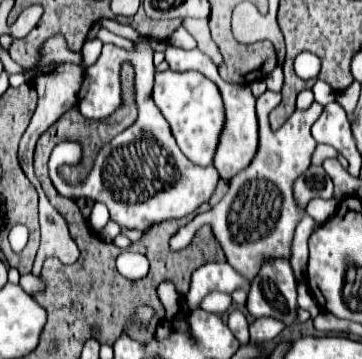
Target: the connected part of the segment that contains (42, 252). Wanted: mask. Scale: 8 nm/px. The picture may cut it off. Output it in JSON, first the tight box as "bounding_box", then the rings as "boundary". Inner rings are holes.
{"bounding_box":[32,189,80,275],"boundary":[[[38,189],[40,195],[40,229],[42,229],[42,239],[40,239],[40,249],[36,253],[36,261],[32,267],[32,273],[38,275],[42,269],[42,263],[46,255],[58,257],[62,263],[76,263],[80,251],[74,243],[74,239],[68,233],[64,217],[50,205],[50,201],[44,195],[44,189]]]}

